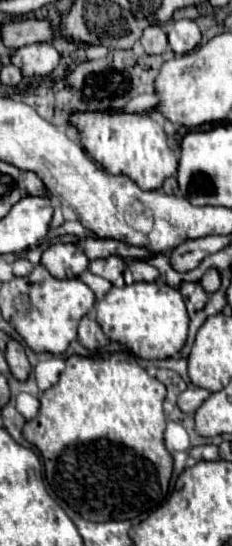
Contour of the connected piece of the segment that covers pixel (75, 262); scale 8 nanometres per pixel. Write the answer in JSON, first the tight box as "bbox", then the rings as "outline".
{"bbox":[41,243,89,279],"outline":[[[57,243],[43,251],[41,265],[55,275],[55,279],[77,279],[89,265],[89,259],[73,243]]]}

